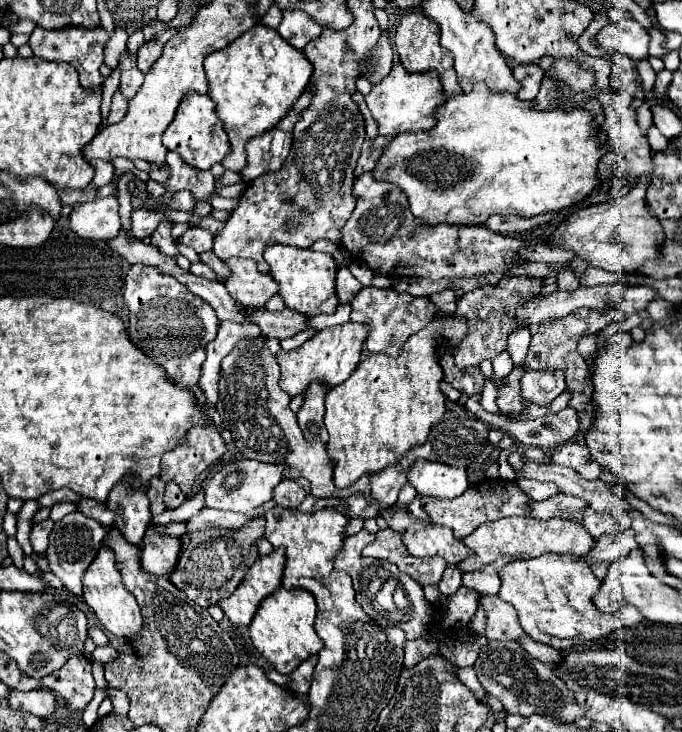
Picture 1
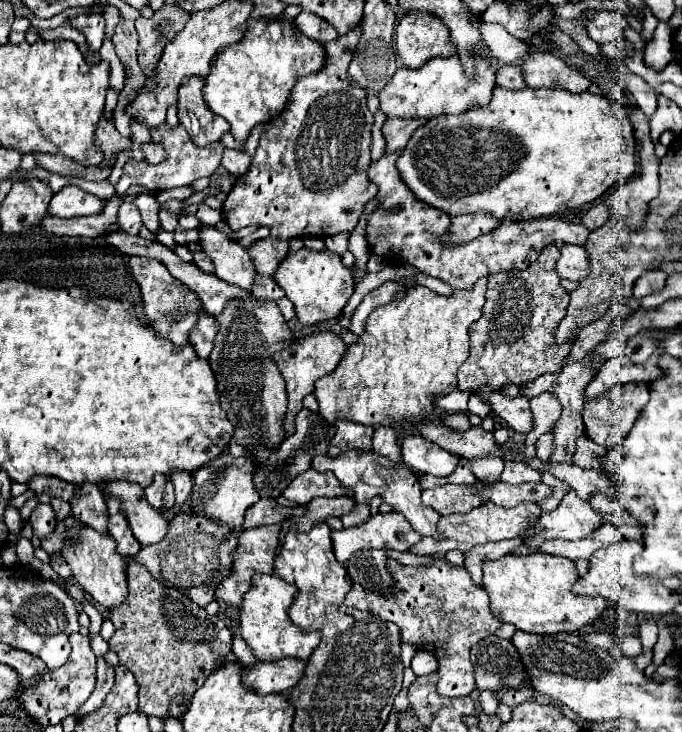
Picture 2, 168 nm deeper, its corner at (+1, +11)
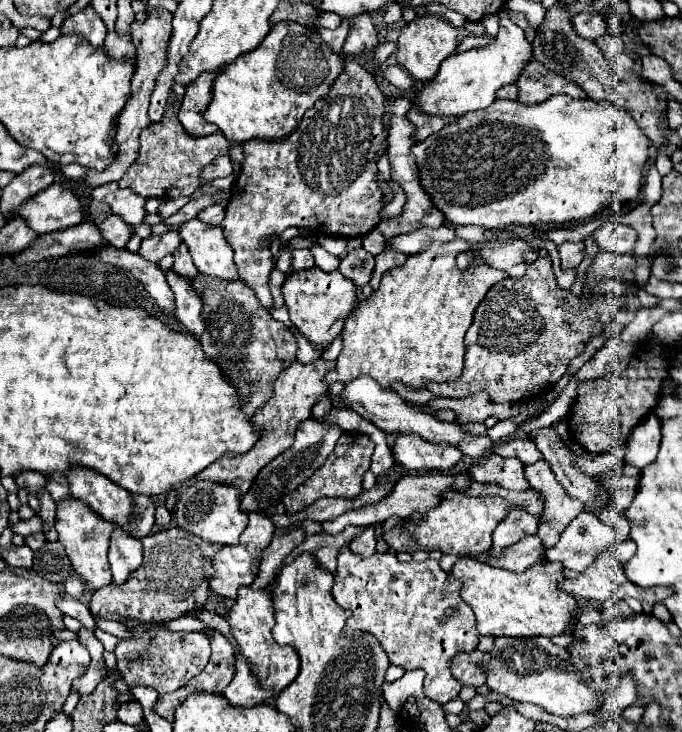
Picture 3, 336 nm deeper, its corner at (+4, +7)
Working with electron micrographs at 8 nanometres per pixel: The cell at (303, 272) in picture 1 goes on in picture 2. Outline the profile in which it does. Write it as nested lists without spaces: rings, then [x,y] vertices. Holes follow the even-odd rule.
[[[300,248],[296,252],[290,252],[278,264],[272,278],[286,292],[286,298],[294,302],[296,318],[304,326],[336,318],[354,292],[352,270],[342,264],[342,258],[336,252],[330,250],[314,252],[310,248]]]

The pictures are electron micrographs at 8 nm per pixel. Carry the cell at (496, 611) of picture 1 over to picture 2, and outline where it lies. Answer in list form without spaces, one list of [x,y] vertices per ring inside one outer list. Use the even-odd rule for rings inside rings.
[[[446,558],[436,560],[432,566],[402,566],[396,560],[388,562],[396,588],[394,596],[382,598],[378,594],[366,592],[358,584],[346,596],[346,606],[360,610],[370,610],[384,620],[390,620],[400,626],[402,642],[414,644],[418,650],[428,650],[438,658],[438,694],[440,696],[468,696],[476,690],[476,680],[472,672],[472,662],[468,660],[470,648],[494,634],[502,620],[496,620],[490,610],[488,592],[472,584],[470,574],[464,568],[450,564]]]

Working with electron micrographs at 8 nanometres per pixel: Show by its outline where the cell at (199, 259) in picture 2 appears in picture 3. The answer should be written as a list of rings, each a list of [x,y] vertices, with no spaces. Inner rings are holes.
[[[179,244],[179,248],[173,252],[173,270],[185,278],[195,278],[195,274],[199,272],[189,256],[189,250],[185,248],[185,244]]]

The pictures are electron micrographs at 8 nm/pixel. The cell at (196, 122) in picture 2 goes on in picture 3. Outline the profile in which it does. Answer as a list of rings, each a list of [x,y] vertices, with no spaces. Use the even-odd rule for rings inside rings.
[[[203,72],[185,90],[181,110],[179,110],[179,122],[191,136],[207,136],[217,132],[213,124],[203,120],[203,112],[209,106],[215,78],[217,78],[217,72]]]

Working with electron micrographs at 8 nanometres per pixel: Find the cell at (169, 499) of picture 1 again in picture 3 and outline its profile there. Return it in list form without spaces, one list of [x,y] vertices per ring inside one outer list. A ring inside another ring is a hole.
[[[159,506],[159,508],[157,508],[157,512],[155,512],[155,524],[157,524],[161,530],[171,526],[171,512],[169,512],[165,506]]]

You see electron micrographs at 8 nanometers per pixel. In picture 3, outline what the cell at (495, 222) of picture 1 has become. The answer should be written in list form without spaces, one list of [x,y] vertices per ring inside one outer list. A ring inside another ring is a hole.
[[[441,226],[441,228],[419,228],[415,232],[395,236],[389,246],[395,252],[411,256],[411,254],[417,254],[417,252],[423,252],[435,240],[437,242],[449,242],[453,238],[455,238],[455,230],[451,230],[447,226]]]

